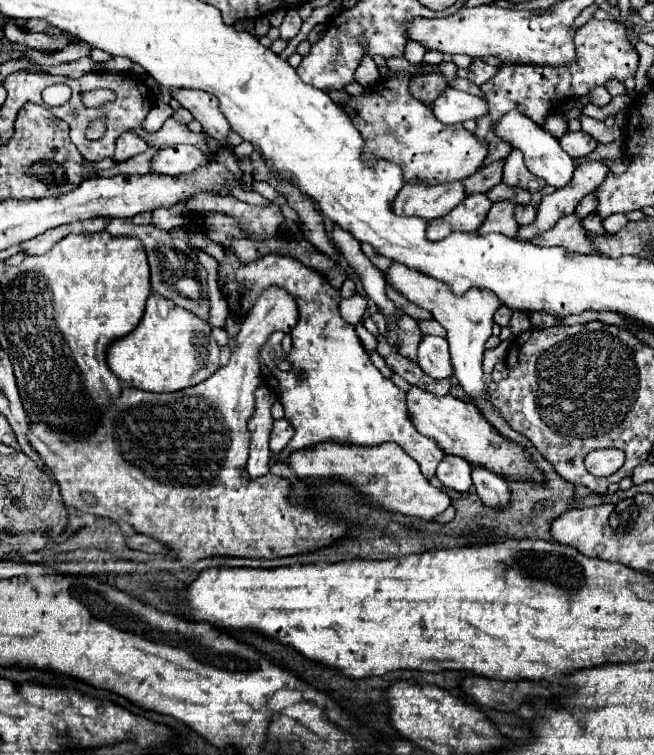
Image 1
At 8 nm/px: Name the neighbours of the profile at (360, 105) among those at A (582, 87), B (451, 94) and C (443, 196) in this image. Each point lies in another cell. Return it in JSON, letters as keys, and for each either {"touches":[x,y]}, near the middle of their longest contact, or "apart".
{"A":{"touches":[486,143]},"B":{"touches":[440,120]},"C":{"touches":[434,183]}}

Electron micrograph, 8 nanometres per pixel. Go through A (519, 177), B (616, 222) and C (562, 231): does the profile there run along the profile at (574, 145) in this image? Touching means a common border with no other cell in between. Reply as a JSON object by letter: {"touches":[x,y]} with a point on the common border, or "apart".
{"A":"apart","B":"apart","C":"apart"}

